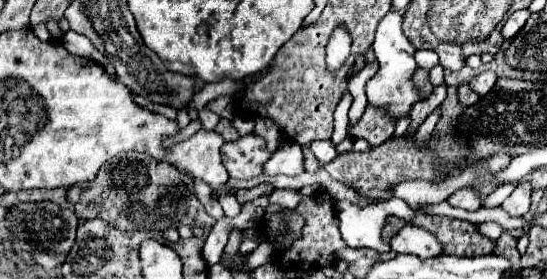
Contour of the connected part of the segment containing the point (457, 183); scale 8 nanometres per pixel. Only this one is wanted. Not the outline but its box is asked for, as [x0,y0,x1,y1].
[392,165,488,207]

